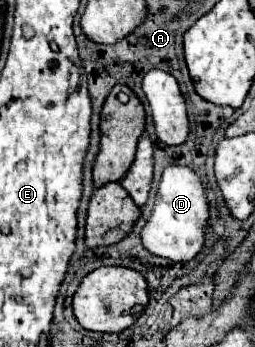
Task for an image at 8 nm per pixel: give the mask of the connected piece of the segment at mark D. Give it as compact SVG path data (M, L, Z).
M169 165L163 171L157 197L159 199L153 207L151 219L141 231L145 249L173 263L187 263L195 259L205 245L205 229L209 221L209 201L207 201L207 193L201 179L189 167Z

